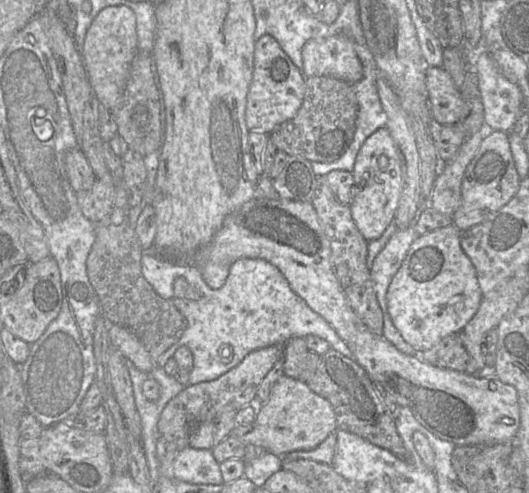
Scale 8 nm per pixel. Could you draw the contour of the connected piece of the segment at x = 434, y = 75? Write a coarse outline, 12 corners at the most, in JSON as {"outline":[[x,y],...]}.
{"outline":[[429,67],[426,88],[435,123],[457,124],[464,101],[442,67]]}

